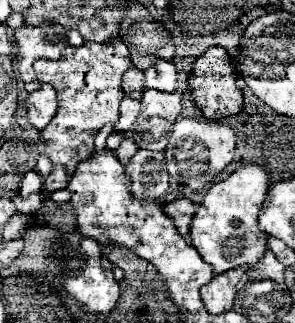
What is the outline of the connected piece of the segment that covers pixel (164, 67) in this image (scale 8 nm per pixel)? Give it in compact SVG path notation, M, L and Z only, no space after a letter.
M156 61L150 69L144 71L146 75L146 87L156 89L156 91L166 91L172 93L178 81L178 69L172 61Z

